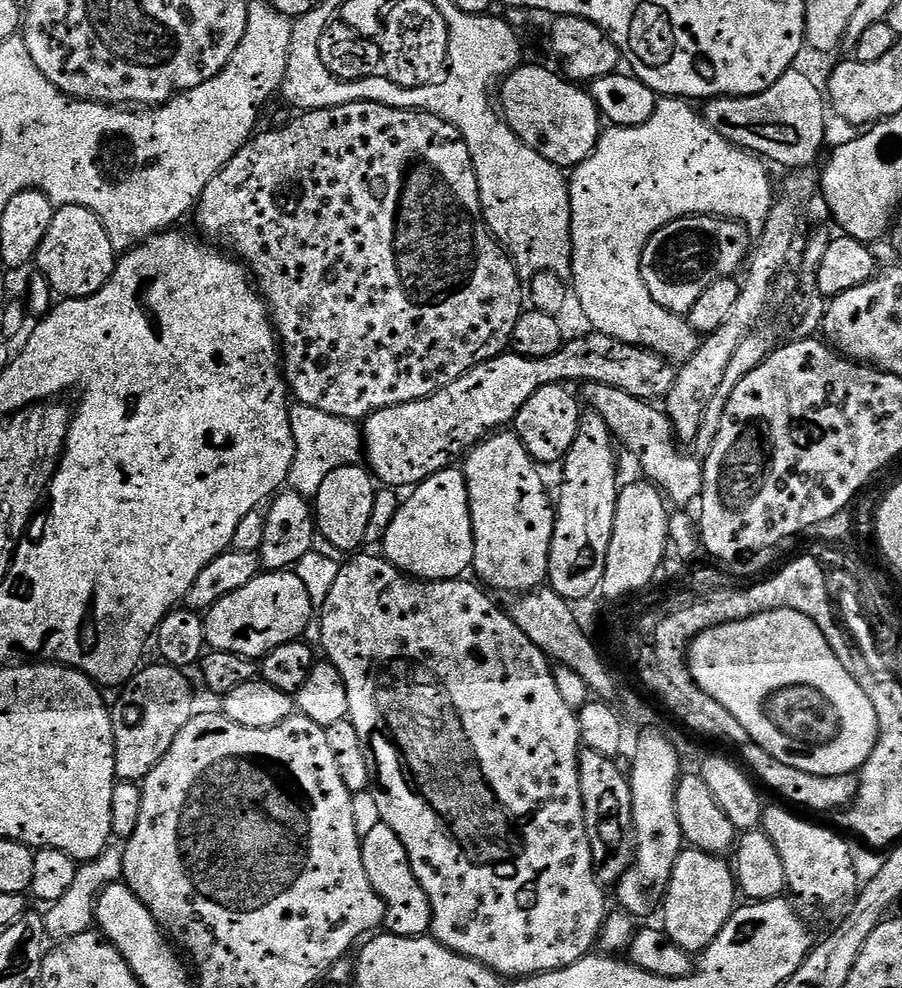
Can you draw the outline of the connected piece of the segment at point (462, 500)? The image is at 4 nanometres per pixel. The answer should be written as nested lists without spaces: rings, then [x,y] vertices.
[[[459,467],[443,468],[438,474],[427,476],[407,493],[386,530],[382,555],[405,576],[418,580],[458,580],[472,568],[474,530],[470,498],[468,483]]]

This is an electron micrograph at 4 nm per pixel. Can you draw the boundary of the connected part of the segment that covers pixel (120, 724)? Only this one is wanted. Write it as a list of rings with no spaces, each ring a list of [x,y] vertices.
[[[157,662],[141,667],[136,675],[123,685],[116,705],[111,705],[116,775],[121,780],[142,782],[162,762],[166,750],[174,746],[174,738],[182,734],[182,726],[197,715],[196,696],[185,673],[172,664]]]

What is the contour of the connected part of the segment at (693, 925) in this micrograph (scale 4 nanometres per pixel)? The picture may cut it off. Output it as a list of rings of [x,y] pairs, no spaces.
[[[691,846],[685,847],[674,862],[674,870],[670,874],[668,883],[668,893],[664,896],[662,905],[664,932],[670,934],[670,938],[674,938],[674,942],[678,942],[678,946],[682,946],[682,950],[693,954],[703,953],[704,949],[709,948],[714,942],[714,938],[718,938],[722,926],[726,926],[726,922],[732,917],[732,913],[736,911],[737,907],[738,889],[733,865],[729,861],[727,864],[724,858],[717,853],[704,852],[700,848]]]

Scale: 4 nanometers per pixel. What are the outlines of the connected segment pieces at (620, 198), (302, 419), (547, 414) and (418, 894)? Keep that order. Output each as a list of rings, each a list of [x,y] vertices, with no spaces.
[[[664,98],[657,103],[654,114],[642,126],[630,126],[629,128],[618,128],[608,126],[601,131],[598,146],[581,164],[571,169],[568,182],[568,193],[570,194],[570,210],[572,211],[572,274],[570,277],[570,288],[576,291],[576,300],[580,303],[580,308],[584,311],[584,316],[589,320],[591,331],[601,332],[607,336],[618,338],[618,342],[633,344],[639,348],[649,348],[651,352],[656,352],[659,356],[673,362],[683,362],[696,352],[698,334],[689,326],[687,319],[679,312],[666,310],[666,306],[658,306],[654,298],[650,298],[650,290],[646,290],[646,282],[642,282],[642,250],[646,250],[646,242],[662,226],[674,222],[683,216],[723,216],[725,220],[739,220],[748,229],[749,237],[756,237],[762,234],[762,226],[766,226],[766,218],[770,214],[774,203],[772,196],[772,180],[768,177],[765,161],[761,157],[745,152],[736,144],[731,144],[718,130],[714,130],[704,121],[703,115],[696,112],[691,103],[679,98]]]
[[[297,403],[292,408],[292,433],[294,434],[294,462],[288,475],[291,491],[300,496],[314,498],[324,479],[342,466],[360,464],[365,455],[364,438],[359,423],[314,410],[314,406]]]
[[[563,384],[542,386],[528,399],[526,406],[518,410],[514,421],[514,431],[537,465],[559,465],[568,455],[570,446],[574,446],[574,438],[578,434],[582,415],[582,404],[577,393],[575,396],[572,391],[571,387]]]
[[[381,823],[362,837],[360,849],[366,874],[370,874],[370,882],[384,903],[383,927],[393,936],[429,935],[432,927],[430,898],[426,898],[426,890],[422,890],[418,878],[414,878],[414,866],[410,866],[410,854],[406,854],[402,838],[398,838],[390,826]]]

